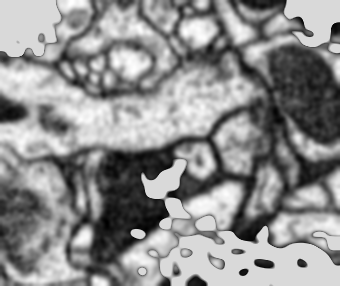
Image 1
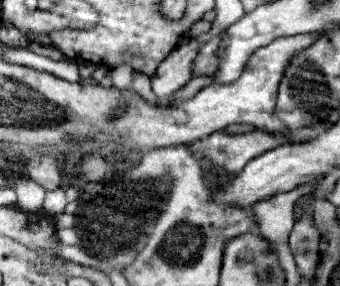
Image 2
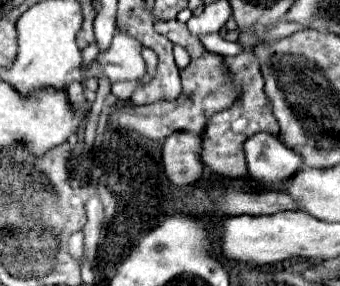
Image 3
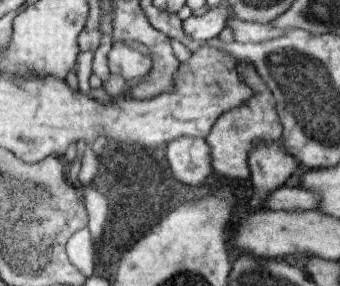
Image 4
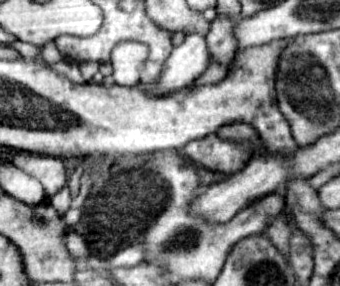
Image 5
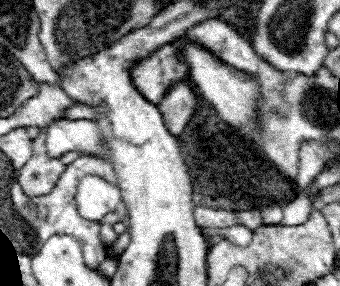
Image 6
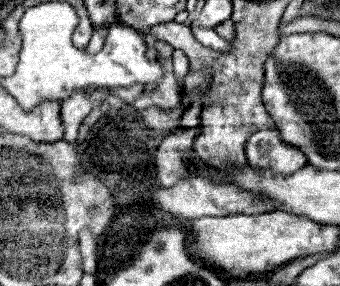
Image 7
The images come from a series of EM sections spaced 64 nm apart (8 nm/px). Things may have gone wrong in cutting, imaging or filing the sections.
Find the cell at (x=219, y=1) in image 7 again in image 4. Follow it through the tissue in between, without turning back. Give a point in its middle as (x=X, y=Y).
(x=210, y=26)

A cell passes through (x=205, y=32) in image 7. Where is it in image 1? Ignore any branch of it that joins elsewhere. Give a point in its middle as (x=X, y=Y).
(x=333, y=91)

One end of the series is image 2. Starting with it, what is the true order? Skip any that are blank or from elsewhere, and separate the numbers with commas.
2, 5, 6, 1, 4, 3, 7

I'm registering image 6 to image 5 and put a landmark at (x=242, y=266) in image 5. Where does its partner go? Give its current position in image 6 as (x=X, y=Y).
(x=279, y=51)

